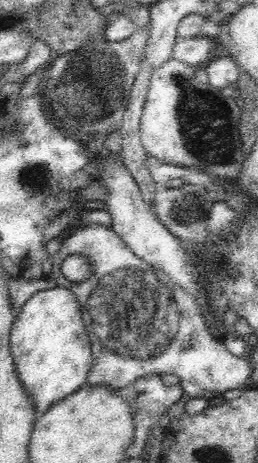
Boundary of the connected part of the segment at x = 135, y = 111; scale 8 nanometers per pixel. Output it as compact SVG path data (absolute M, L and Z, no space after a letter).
M144 51L142 67L140 67L140 71L132 85L129 105L126 107L123 119L118 126L118 130L122 134L122 147L118 151L118 155L124 166L134 177L136 184L140 186L144 201L153 206L154 195L156 195L159 185L153 181L152 175L148 172L148 164L146 164L147 153L144 151L139 133L141 114L147 101L152 72L149 68L149 63L146 63Z

